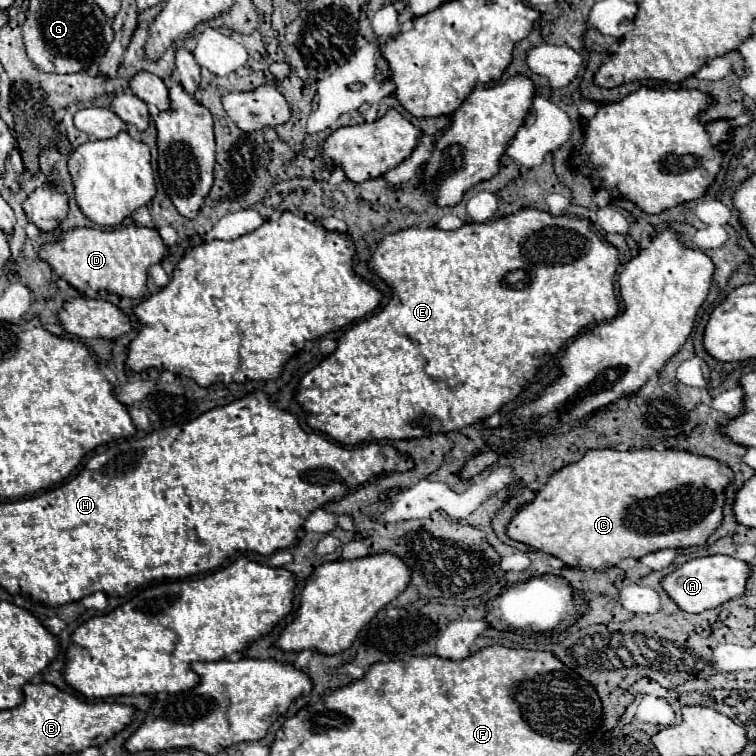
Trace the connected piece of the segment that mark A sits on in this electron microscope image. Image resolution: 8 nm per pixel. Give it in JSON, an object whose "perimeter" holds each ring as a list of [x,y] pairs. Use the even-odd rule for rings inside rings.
{"perimeter":[[[709,555],[709,557],[697,557],[675,571],[671,571],[667,577],[663,577],[661,587],[663,591],[675,601],[675,605],[687,613],[703,613],[707,609],[719,607],[721,603],[743,595],[745,581],[749,577],[749,565],[745,561],[733,559],[729,555]]]}

